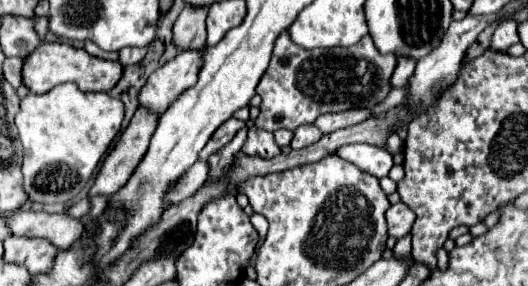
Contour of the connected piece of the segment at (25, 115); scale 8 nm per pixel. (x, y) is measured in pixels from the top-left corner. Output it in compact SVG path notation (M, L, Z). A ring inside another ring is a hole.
M58 84L46 94L28 94L20 100L20 112L16 114L16 126L24 146L24 190L30 196L30 202L40 204L70 204L78 198L92 172L96 170L100 158L110 148L112 140L120 132L124 120L124 104L110 94L86 94L80 92L76 84Z

